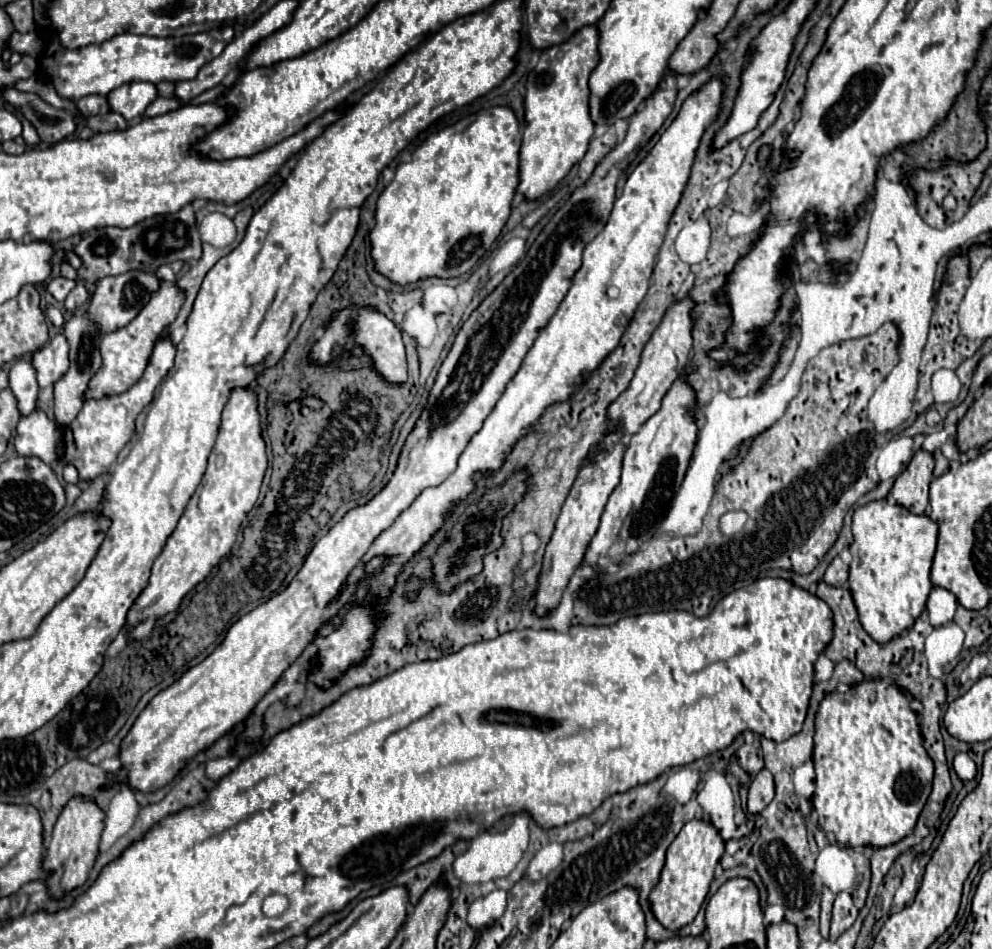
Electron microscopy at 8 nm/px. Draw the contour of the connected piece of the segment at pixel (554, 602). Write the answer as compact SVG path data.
M616 443L612 453L606 455L604 459L600 459L598 463L586 463L584 467L580 467L578 477L570 489L570 495L564 501L564 507L558 515L554 533L546 545L546 551L544 551L542 571L540 571L538 587L536 587L536 595L534 595L534 601L536 601L534 615L536 617L546 617L548 613L552 613L558 607L562 593L568 587L570 577L574 575L574 571L582 563L586 547L598 529L604 505L606 505L610 493L614 491L614 487L620 483L622 457L624 457L624 445Z

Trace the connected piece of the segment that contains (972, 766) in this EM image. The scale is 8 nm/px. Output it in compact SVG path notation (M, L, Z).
M960 752L954 757L954 769L962 781L970 781L976 777L976 763L966 752Z

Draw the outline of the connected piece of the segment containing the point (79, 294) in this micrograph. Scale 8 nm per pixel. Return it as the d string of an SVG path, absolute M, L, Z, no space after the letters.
M78 283L78 285L76 285L76 287L74 287L70 293L68 293L68 297L66 297L64 305L66 305L66 309L68 309L68 311L74 311L76 307L84 305L88 299L90 299L88 289L86 289L82 283Z

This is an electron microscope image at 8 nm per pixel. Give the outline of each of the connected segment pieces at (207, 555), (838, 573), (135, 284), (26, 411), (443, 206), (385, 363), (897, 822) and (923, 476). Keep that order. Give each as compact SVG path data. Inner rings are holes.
M234 389L222 411L220 433L208 457L208 469L200 487L190 499L184 515L180 517L178 527L168 537L166 547L154 561L148 585L128 609L124 625L126 629L134 629L146 619L158 619L166 613L176 611L186 593L200 581L204 581L210 575L212 567L218 565L226 553L230 553L242 521L258 499L266 467L268 459L266 445L260 433L256 395L248 389Z
M836 557L830 565L828 565L828 569L826 569L826 573L824 573L824 581L826 583L830 583L832 587L840 587L840 585L844 585L846 581L848 581L848 565L846 563L842 563L842 559L840 557Z
M128 271L128 273L116 275L116 277L104 277L96 283L94 295L92 295L90 305L88 305L88 315L90 315L90 319L94 319L94 325L98 327L98 331L102 331L102 335L116 331L116 329L122 329L148 303L150 293L156 291L158 285L160 285L160 281L152 271L150 273Z
M16 361L14 367L8 373L8 387L16 397L20 415L30 415L30 411L36 409L38 399L38 383L36 383L36 371L30 361Z
M492 107L460 119L444 131L430 135L408 163L400 163L392 183L376 203L376 225L370 231L370 255L374 269L396 285L438 277L452 279L468 273L492 247L510 215L510 203L518 185L518 153L522 133L516 115L508 107Z
M346 307L342 311L334 313L334 319L326 325L324 335L312 345L310 349L310 363L326 365L332 359L338 359L344 351L350 351L354 347L362 347L366 355L370 355L374 369L382 379L388 383L406 383L406 351L402 333L396 327L394 321L390 321L386 315L382 315L376 307Z
M862 681L846 693L828 693L816 711L814 733L814 785L812 807L818 813L818 825L834 833L838 843L850 847L886 847L894 845L914 831L918 815L932 791L934 763L928 757L918 727L918 717L910 707L910 695L886 681Z
M916 451L908 467L896 477L890 491L892 501L906 507L914 515L924 515L928 507L928 485L934 469L934 459L926 451Z

